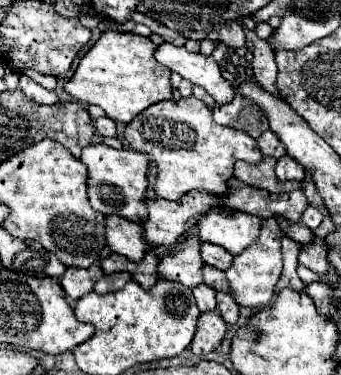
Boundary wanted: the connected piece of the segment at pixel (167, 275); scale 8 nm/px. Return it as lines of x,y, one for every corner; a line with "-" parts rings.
188,237
186,241
174,243
160,259
158,265
158,279
168,279
176,281
184,287
194,289
196,285
202,283
200,275
200,239
198,237

